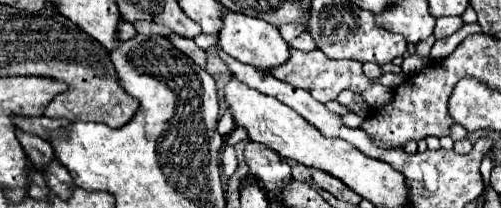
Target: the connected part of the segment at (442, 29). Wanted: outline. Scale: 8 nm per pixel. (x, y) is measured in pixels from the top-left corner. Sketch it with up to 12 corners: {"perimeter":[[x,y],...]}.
{"perimeter":[[439,17],[433,35],[449,37],[463,27],[461,17]]}

